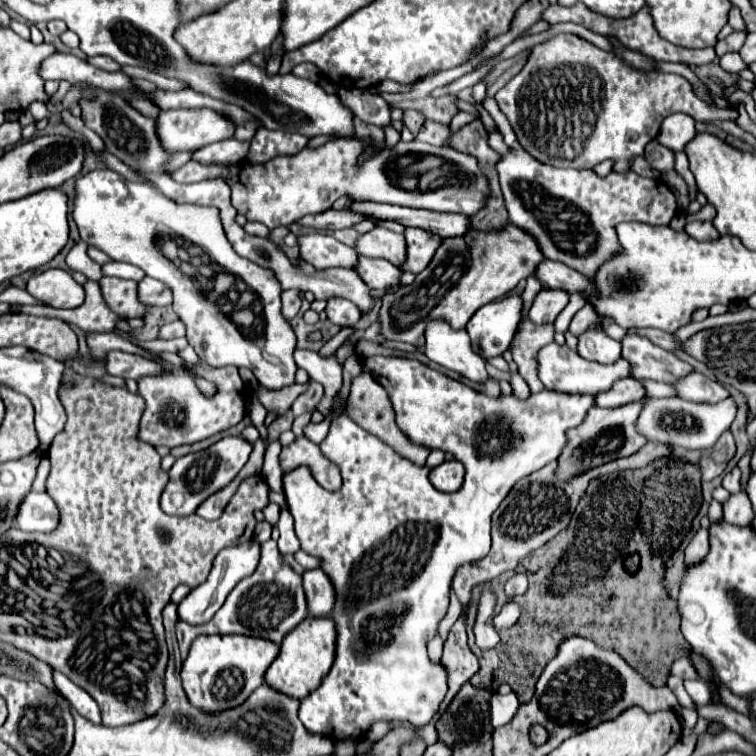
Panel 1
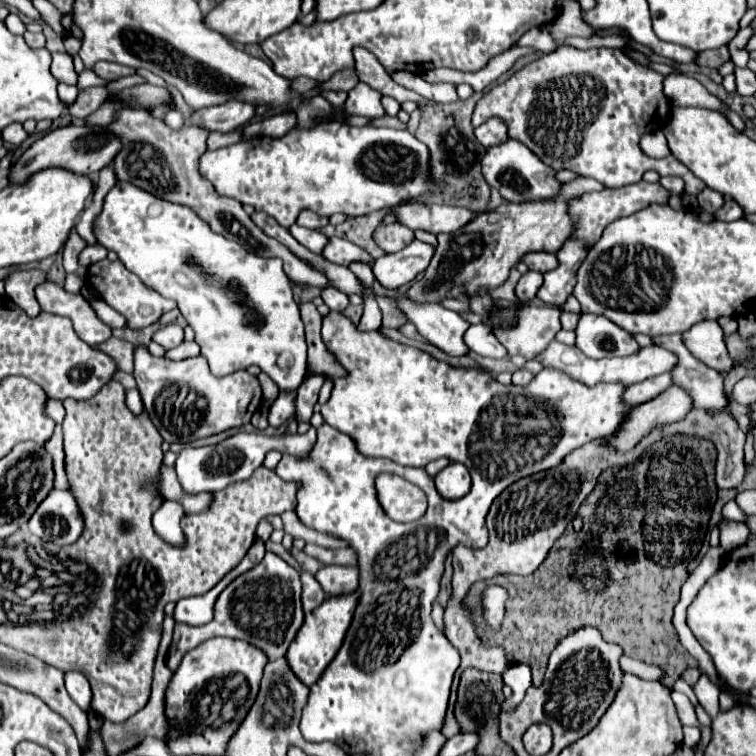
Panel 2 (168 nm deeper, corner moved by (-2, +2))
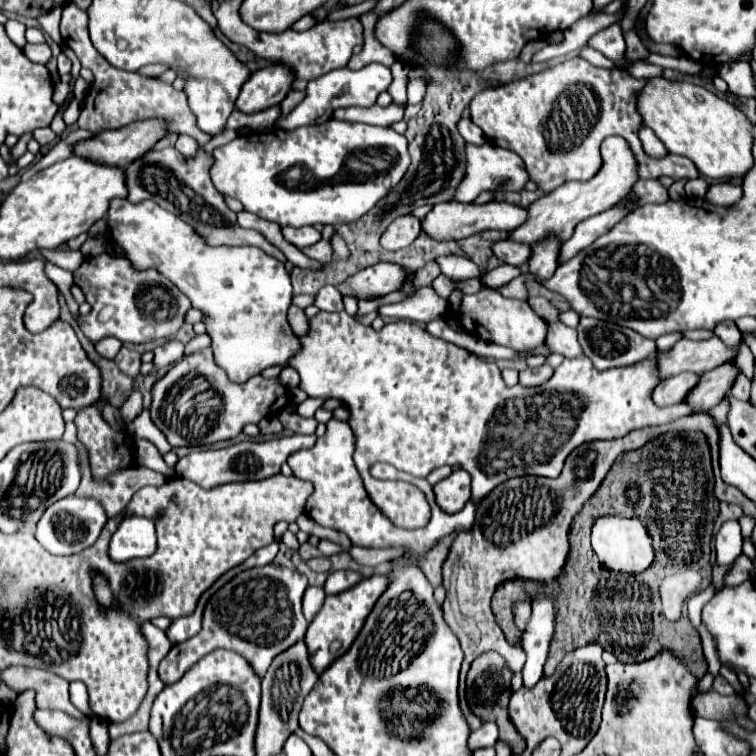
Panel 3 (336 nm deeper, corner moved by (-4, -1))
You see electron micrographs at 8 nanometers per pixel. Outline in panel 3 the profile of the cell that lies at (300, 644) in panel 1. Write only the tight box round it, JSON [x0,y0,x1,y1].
[305,576,389,674]

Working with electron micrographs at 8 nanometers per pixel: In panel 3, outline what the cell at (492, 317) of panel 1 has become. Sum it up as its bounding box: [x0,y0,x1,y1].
[529,238,561,280]

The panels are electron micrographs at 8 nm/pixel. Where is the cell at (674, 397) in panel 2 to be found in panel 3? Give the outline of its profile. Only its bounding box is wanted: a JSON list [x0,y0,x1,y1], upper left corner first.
[685,364,739,412]

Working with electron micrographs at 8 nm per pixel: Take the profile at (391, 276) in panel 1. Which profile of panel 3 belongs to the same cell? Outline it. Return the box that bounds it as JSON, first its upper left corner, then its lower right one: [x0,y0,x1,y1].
[303,240,333,264]

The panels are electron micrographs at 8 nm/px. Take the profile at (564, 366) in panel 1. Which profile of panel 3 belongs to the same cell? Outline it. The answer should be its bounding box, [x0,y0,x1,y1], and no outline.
[657,336,737,380]

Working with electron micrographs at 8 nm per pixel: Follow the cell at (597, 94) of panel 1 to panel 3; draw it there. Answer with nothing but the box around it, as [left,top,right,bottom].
[469,58,699,192]

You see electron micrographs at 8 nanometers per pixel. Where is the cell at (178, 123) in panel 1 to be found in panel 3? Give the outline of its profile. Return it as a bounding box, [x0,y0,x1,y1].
[235,64,293,114]

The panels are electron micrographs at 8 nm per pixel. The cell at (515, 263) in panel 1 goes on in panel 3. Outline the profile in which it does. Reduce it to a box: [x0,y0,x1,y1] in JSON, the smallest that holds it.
[509,136,637,244]

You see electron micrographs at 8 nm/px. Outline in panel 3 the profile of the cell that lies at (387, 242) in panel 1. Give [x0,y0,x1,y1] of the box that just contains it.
[381,216,421,250]

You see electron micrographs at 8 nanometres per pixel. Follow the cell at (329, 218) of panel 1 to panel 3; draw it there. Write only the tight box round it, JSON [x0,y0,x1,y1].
[421,202,527,240]

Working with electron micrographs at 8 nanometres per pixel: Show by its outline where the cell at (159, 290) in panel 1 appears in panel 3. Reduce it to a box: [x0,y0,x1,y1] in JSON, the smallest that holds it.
[75,254,191,344]

